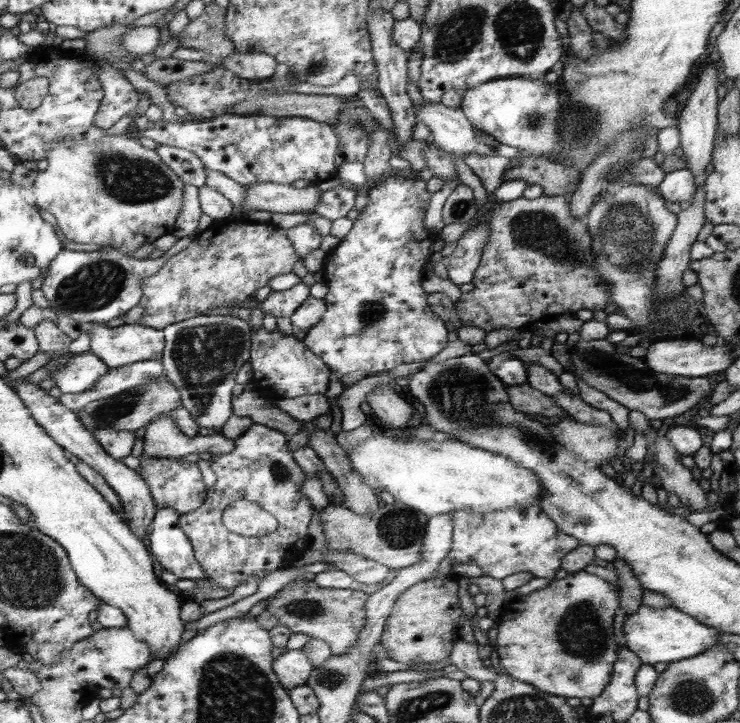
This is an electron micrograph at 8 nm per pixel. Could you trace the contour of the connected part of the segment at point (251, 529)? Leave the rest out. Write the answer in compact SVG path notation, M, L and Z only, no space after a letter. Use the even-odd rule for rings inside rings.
M246 499L226 508L223 523L232 533L246 537L264 537L279 527L277 517L261 505Z

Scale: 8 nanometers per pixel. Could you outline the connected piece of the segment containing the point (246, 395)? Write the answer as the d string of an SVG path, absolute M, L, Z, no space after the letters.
M250 388L242 391L242 394L233 396L231 409L236 416L248 416L253 423L278 429L286 436L302 432L302 423L300 421L291 418L274 404L271 405L260 392Z

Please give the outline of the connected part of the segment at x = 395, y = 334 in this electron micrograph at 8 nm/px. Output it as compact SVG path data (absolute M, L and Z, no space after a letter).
M389 177L379 188L369 190L364 212L354 220L352 230L328 252L322 268L328 290L324 296L327 312L318 324L307 330L303 341L332 371L348 374L366 370L378 374L398 364L432 359L447 347L448 327L430 308L429 293L422 288L424 266L431 258L430 246L434 240L434 234L424 226L428 200L430 192L426 181Z

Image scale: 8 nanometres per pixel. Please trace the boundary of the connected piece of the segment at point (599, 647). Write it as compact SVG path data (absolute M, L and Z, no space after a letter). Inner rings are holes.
M586 571L568 573L562 579L552 579L545 588L523 597L506 600L496 620L497 648L500 664L507 674L534 685L537 690L564 696L564 698L590 698L602 695L611 683L614 665L619 660L618 644L614 640L614 614L618 608L618 592L597 575Z

